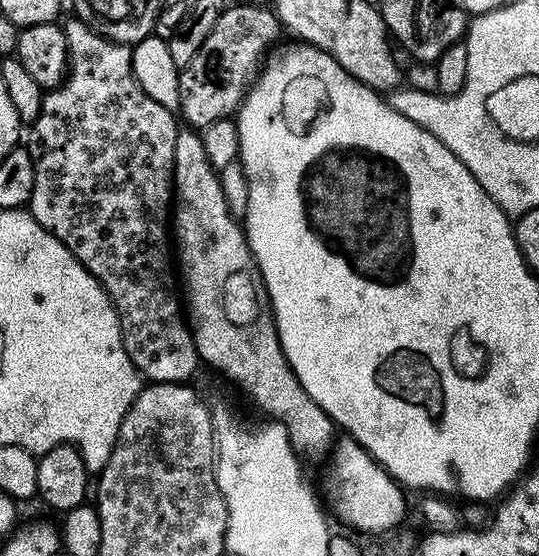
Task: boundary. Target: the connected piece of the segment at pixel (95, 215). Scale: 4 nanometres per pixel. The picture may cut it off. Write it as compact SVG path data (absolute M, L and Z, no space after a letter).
M69 19L62 28L68 44L68 75L61 85L45 92L42 111L30 125L36 144L30 149L34 163L30 212L98 279L116 309L126 355L130 355L141 378L152 383L183 385L193 380L191 377L202 362L182 308L170 244L177 114L142 91L134 75L129 46L98 35L84 21Z

